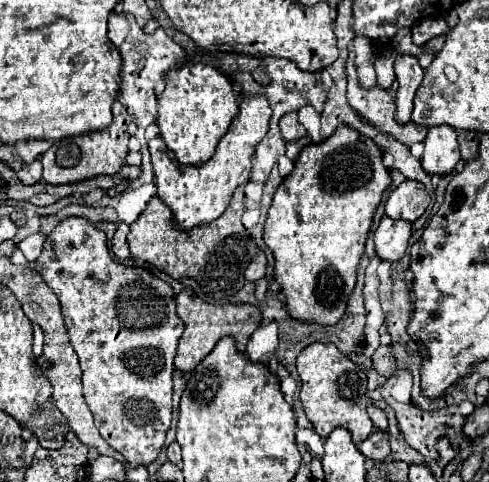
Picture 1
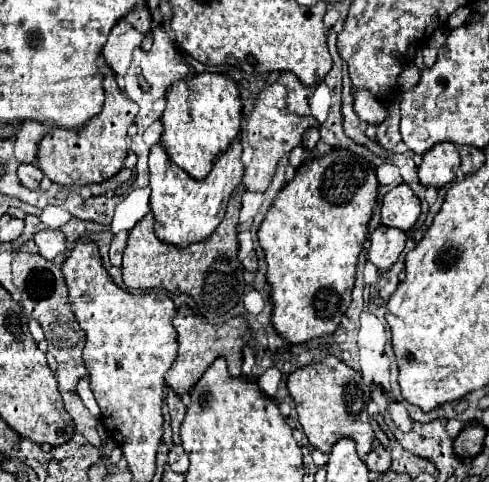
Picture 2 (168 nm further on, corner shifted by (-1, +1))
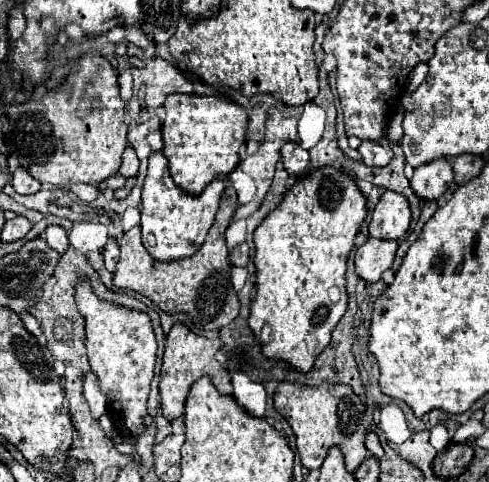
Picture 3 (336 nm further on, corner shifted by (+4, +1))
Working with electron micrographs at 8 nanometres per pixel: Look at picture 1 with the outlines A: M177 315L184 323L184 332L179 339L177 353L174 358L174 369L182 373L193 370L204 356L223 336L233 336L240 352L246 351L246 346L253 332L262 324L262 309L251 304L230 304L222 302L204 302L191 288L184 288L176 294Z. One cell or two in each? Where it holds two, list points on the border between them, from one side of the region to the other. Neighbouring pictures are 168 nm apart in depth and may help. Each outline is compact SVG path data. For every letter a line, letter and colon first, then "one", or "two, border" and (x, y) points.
A: one

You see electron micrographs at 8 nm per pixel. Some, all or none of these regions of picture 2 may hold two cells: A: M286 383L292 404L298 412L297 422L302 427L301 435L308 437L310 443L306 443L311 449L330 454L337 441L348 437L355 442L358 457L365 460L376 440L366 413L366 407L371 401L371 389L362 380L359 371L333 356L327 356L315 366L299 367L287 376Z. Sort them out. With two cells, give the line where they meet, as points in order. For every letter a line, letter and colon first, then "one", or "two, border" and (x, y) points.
A: one

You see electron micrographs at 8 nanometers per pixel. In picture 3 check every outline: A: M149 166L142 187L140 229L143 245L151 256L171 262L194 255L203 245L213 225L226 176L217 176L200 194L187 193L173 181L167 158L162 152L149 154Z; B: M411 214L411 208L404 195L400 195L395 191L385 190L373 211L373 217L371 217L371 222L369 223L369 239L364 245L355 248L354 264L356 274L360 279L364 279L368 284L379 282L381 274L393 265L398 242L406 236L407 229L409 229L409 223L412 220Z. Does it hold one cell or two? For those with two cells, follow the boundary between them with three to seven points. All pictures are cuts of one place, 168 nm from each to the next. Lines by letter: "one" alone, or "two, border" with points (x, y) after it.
A: one
B: two, border (369, 236), (396, 239), (398, 241)

